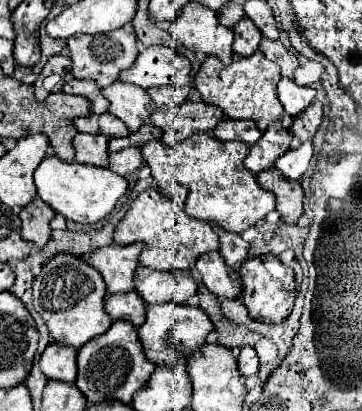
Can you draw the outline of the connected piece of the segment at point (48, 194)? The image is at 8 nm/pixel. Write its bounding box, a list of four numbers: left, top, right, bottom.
[35,156,127,224]

